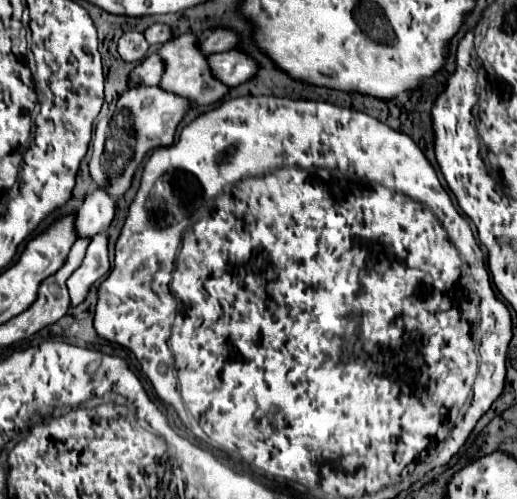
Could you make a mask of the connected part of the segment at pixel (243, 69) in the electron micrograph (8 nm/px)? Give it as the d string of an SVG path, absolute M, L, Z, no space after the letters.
M237 50L213 54L207 58L207 64L209 64L211 74L229 88L235 88L247 82L257 72L257 64L249 56Z

